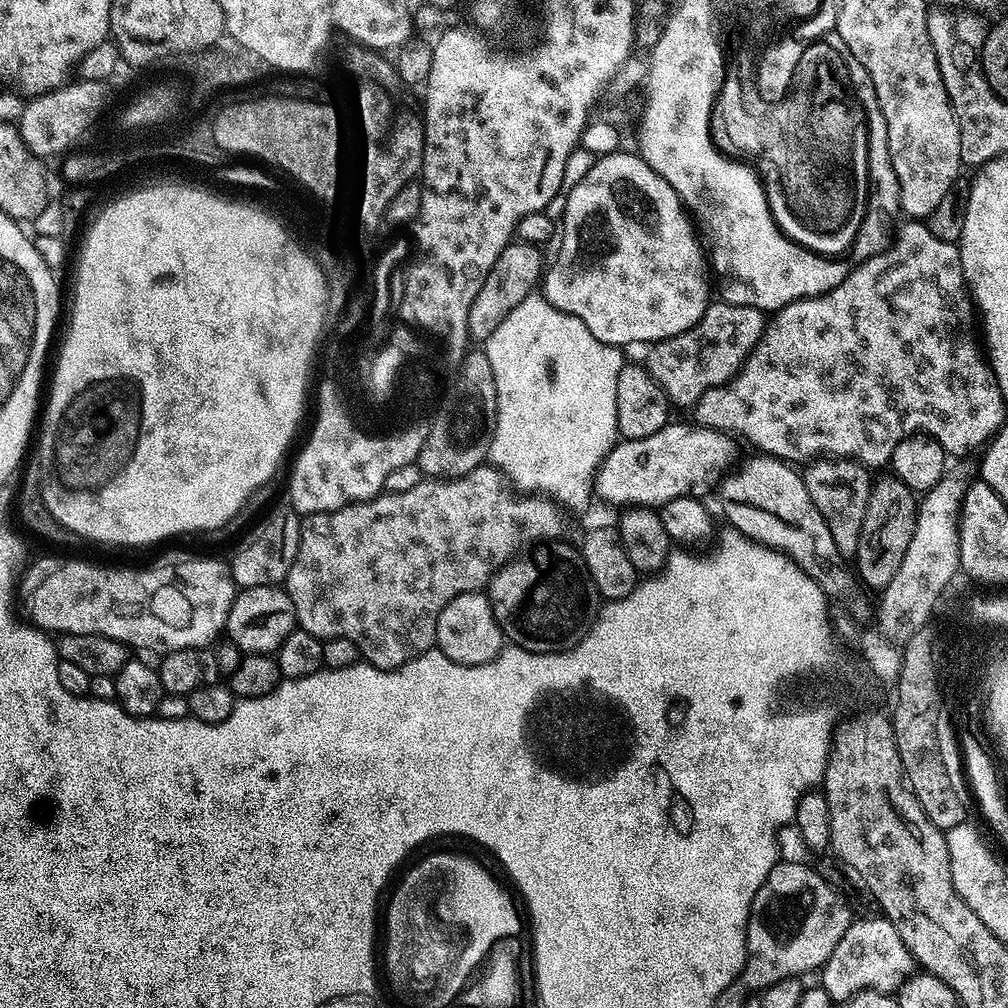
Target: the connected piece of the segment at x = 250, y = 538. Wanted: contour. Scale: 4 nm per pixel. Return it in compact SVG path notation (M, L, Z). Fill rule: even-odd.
M285 506L285 508L276 508L273 512L267 512L265 511L259 517L260 524L259 520L253 523L239 537L235 545L237 548L232 552L230 567L232 580L236 583L237 589L270 586L271 584L283 585L287 581L290 566L298 554L301 517L296 509Z

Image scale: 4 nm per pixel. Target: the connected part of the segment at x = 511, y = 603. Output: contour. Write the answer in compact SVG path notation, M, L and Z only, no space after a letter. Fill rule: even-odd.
M540 542L531 550L513 556L486 585L494 618L517 648L565 652L585 636L596 619L602 597L590 578L579 547L556 543L560 542Z

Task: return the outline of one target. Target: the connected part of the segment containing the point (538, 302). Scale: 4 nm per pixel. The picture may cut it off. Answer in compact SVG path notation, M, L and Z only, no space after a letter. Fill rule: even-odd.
M529 294L525 300L518 302L518 306L514 306L510 310L510 314L506 314L498 327L489 334L482 350L488 356L490 366L494 370L494 382L496 383L496 428L492 432L492 441L488 447L488 460L499 468L521 493L543 494L565 509L567 509L566 507L586 507L588 499L593 499L594 496L594 485L600 464L618 443L616 399L618 398L618 374L624 369L626 363L626 357L620 353L623 351L615 344L598 342L598 338L594 338L594 334L590 334L586 322L582 322L577 316L555 308L544 294L540 294L540 297L536 297L536 294Z

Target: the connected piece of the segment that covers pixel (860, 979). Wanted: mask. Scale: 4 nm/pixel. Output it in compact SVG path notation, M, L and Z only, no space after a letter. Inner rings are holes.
M876 914L873 920L853 919L852 925L842 934L842 942L834 946L834 954L822 969L822 987L833 1002L851 1000L860 992L895 993L904 981L913 975L914 961L910 950L902 942L898 930L883 915Z

